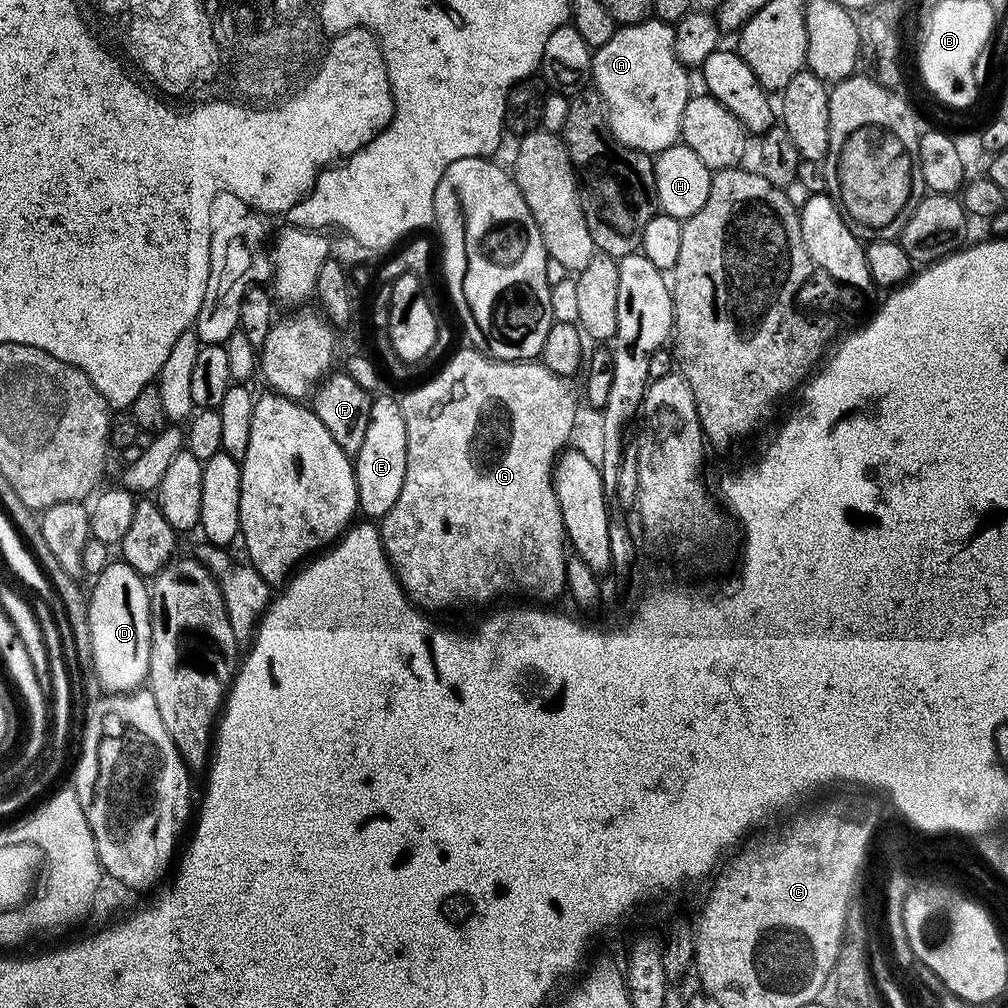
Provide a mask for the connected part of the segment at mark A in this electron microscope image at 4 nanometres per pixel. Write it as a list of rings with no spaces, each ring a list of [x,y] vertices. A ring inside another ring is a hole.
[[[649,18],[640,24],[617,27],[614,38],[610,38],[606,46],[595,49],[592,54],[592,84],[602,94],[604,104],[608,107],[608,121],[614,138],[618,138],[618,142],[622,142],[627,148],[639,152],[659,154],[680,140],[682,114],[690,99],[688,76],[689,69],[676,57],[673,25],[663,24],[655,18]]]

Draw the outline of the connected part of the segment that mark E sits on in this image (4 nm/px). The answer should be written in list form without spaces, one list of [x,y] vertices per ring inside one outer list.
[[[380,394],[373,399],[370,406],[370,423],[366,425],[366,438],[362,441],[362,450],[354,458],[356,470],[356,502],[361,513],[365,512],[372,522],[383,520],[384,515],[398,502],[398,494],[402,494],[402,482],[406,478],[406,418],[402,418],[400,401],[394,395]]]

